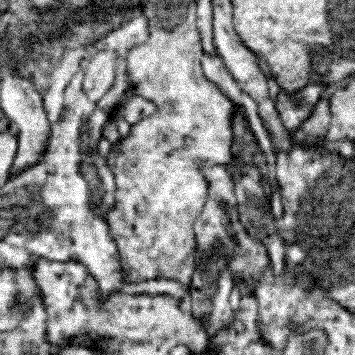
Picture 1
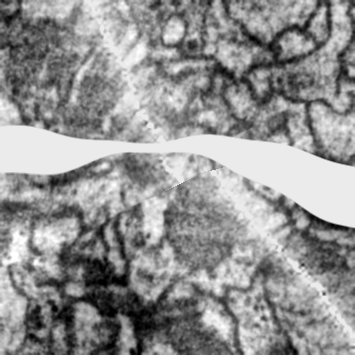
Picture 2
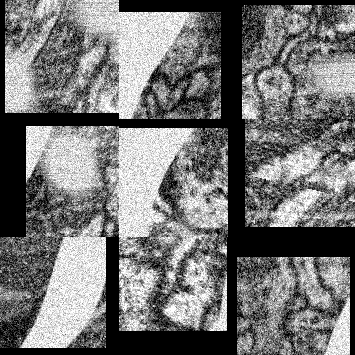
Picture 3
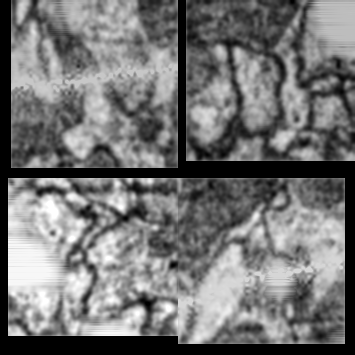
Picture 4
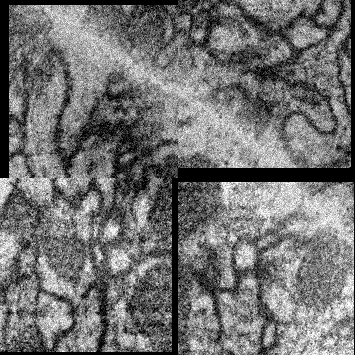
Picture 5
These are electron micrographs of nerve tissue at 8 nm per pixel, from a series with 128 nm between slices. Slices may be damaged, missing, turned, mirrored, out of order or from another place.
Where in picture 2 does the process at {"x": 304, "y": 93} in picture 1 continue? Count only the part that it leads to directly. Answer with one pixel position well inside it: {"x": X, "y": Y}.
{"x": 294, "y": 43}

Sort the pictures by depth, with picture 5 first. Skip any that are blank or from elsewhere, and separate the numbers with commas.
5, 2, 3, 4, 1

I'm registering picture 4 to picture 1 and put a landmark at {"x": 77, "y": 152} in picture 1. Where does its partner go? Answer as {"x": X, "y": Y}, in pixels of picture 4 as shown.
{"x": 259, "y": 322}

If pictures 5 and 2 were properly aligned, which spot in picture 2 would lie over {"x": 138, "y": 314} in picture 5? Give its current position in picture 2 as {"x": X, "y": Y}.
{"x": 160, "y": 324}

